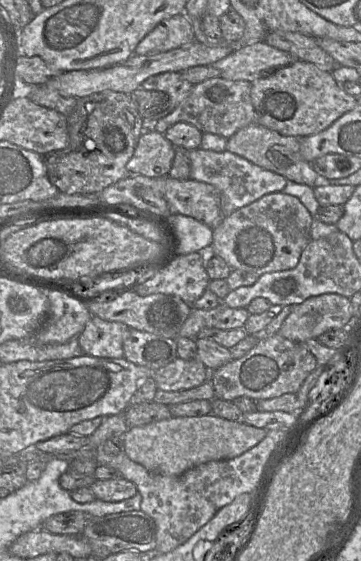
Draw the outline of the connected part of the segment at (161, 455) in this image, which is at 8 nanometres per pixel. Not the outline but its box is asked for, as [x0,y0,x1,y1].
[122,415,268,476]

